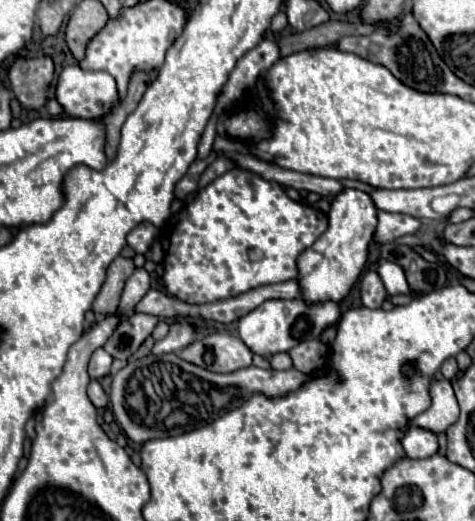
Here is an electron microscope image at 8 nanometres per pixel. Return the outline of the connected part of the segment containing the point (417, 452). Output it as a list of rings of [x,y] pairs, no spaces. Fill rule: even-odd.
[[[410,427],[402,439],[402,447],[406,457],[410,459],[424,459],[434,455],[440,449],[436,433],[422,427]]]

